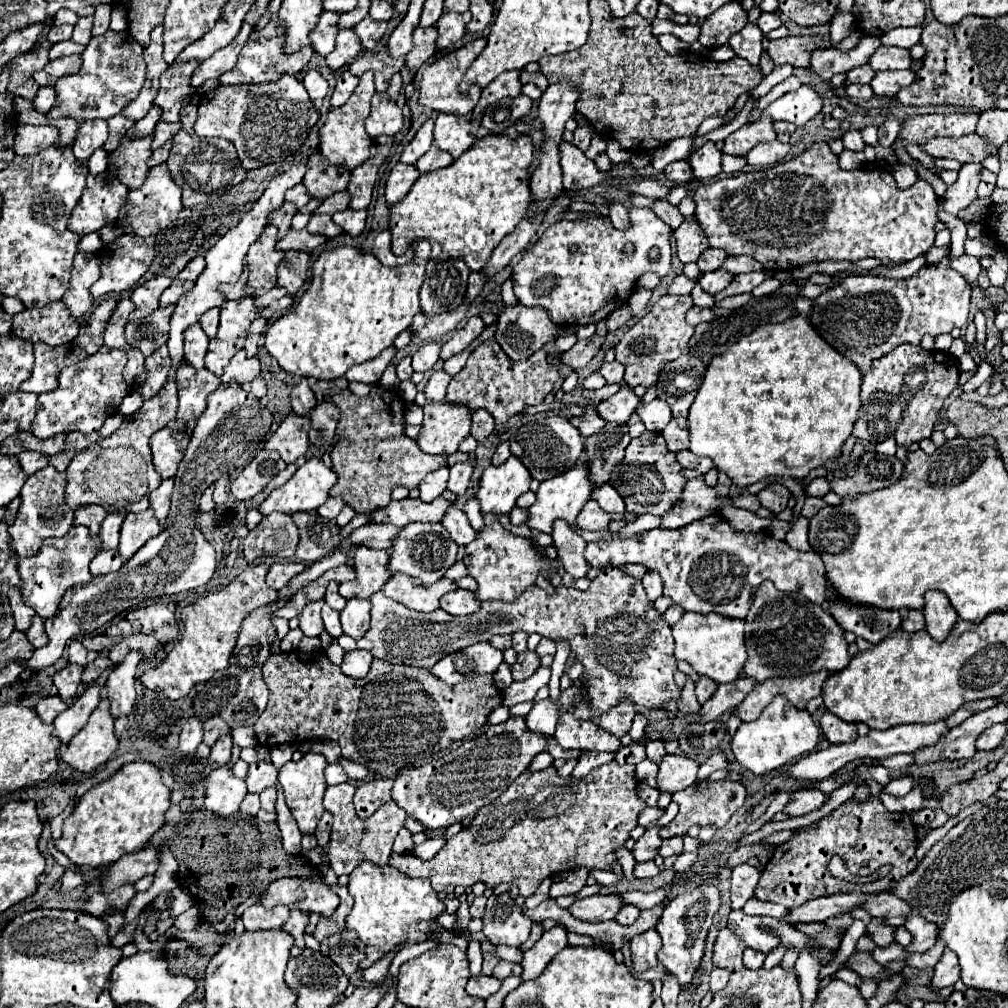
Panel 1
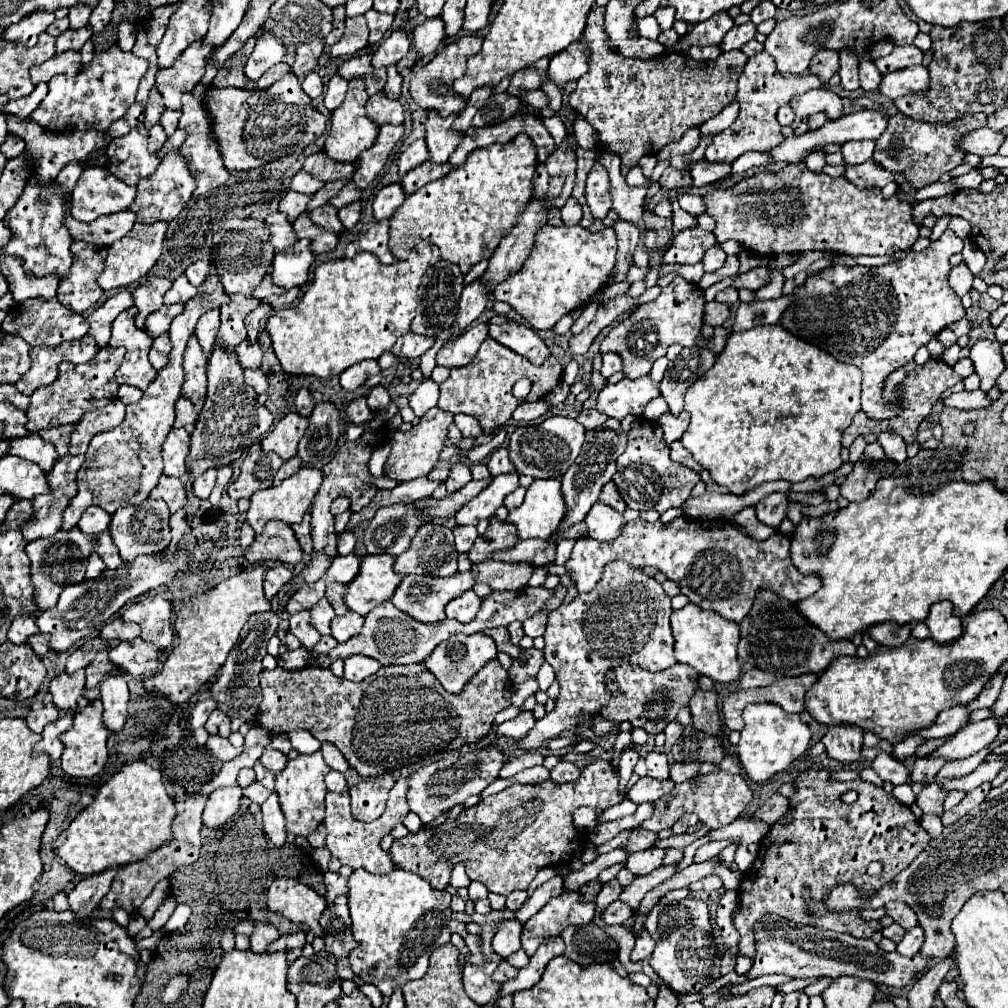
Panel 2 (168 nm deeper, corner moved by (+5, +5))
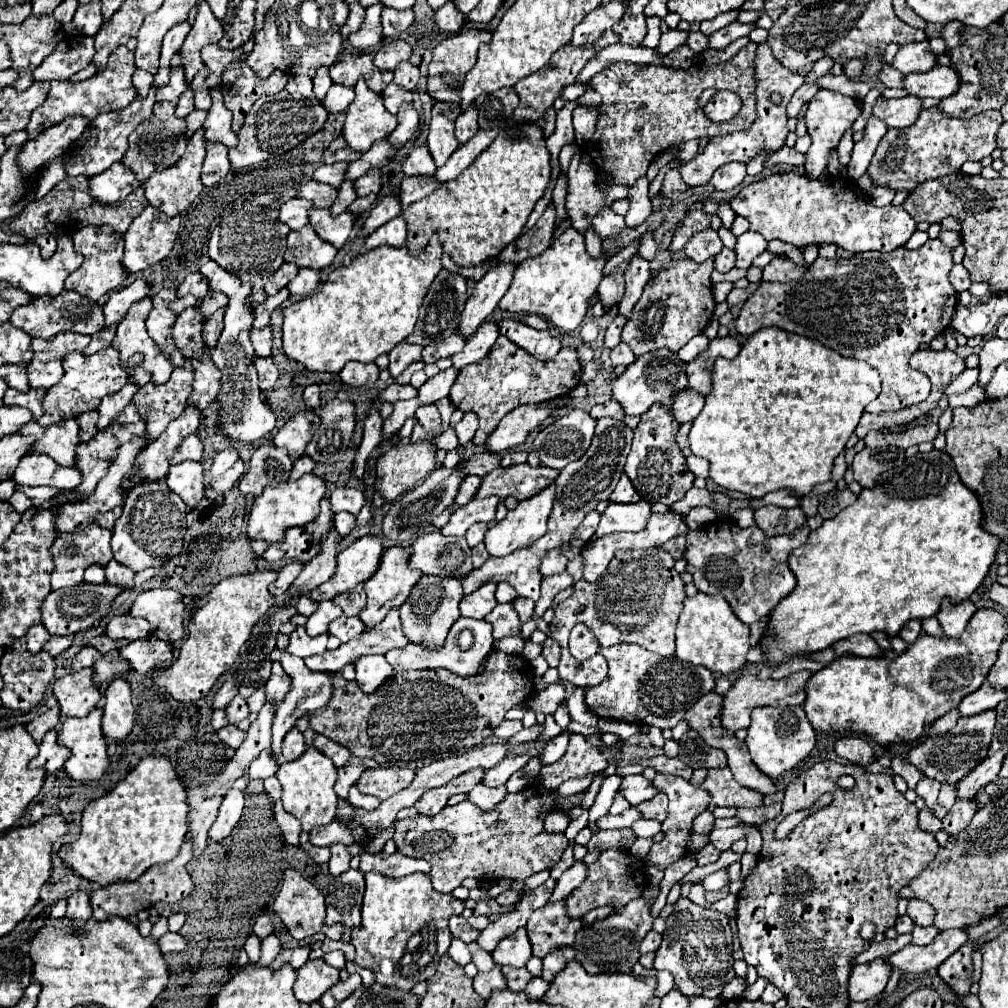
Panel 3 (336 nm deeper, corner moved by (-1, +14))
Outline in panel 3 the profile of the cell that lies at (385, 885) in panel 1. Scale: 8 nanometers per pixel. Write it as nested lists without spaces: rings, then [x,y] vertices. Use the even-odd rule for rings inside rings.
[[[366,873],[364,877],[366,893],[362,903],[362,923],[358,935],[350,935],[350,943],[356,949],[354,961],[360,967],[370,969],[378,983],[410,991],[418,981],[436,973],[436,965],[452,941],[448,919],[452,915],[462,915],[466,909],[464,901],[454,899],[450,893],[436,893],[430,877],[424,873],[400,879],[388,879],[378,873]]]

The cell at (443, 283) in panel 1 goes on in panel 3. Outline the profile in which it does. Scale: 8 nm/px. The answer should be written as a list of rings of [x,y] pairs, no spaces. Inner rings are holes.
[[[442,269],[440,275],[436,277],[436,281],[432,283],[428,297],[424,299],[426,317],[418,317],[418,323],[412,331],[412,335],[406,339],[406,343],[412,343],[412,345],[416,343],[416,345],[426,347],[426,345],[436,345],[438,341],[448,339],[454,333],[454,329],[458,327],[464,303],[466,303],[466,279]]]

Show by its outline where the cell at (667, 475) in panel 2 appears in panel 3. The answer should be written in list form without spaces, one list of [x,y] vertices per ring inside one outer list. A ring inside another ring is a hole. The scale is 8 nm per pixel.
[[[652,405],[634,429],[632,451],[628,455],[624,473],[630,477],[640,497],[650,503],[660,501],[664,505],[672,505],[680,501],[694,483],[694,475],[686,467],[686,457],[676,443],[678,427],[680,423],[672,417],[672,411],[666,405]]]

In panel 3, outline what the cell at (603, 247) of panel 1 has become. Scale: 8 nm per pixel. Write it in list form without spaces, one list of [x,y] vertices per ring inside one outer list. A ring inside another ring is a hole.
[[[568,227],[540,257],[528,259],[516,267],[512,285],[498,307],[520,315],[540,315],[562,331],[574,331],[580,327],[590,307],[590,299],[602,281],[604,265],[606,259],[592,259],[586,253],[584,237],[576,229]]]

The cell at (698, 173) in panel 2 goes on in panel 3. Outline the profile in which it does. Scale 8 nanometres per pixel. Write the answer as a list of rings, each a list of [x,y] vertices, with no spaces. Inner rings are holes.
[[[728,163],[722,169],[718,169],[712,177],[712,185],[718,191],[732,191],[746,179],[746,165],[744,163]]]

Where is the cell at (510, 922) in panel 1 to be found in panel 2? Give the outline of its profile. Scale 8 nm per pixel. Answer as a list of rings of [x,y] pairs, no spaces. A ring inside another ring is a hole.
[[[504,920],[492,938],[494,952],[502,958],[508,958],[512,952],[516,952],[520,948],[520,932],[522,924],[518,920]]]

